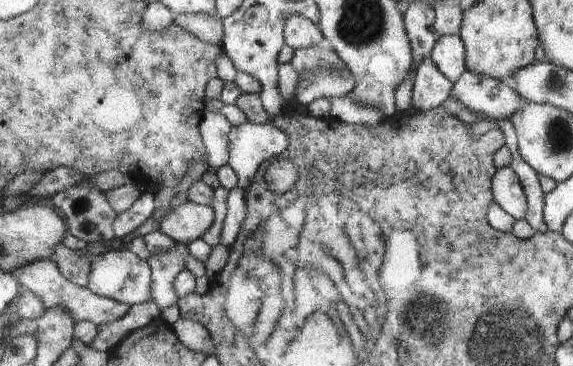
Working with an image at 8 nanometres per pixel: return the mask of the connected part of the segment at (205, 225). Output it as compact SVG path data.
M191 200L180 206L172 204L170 212L161 220L160 230L177 243L189 245L202 239L215 223L215 209Z

